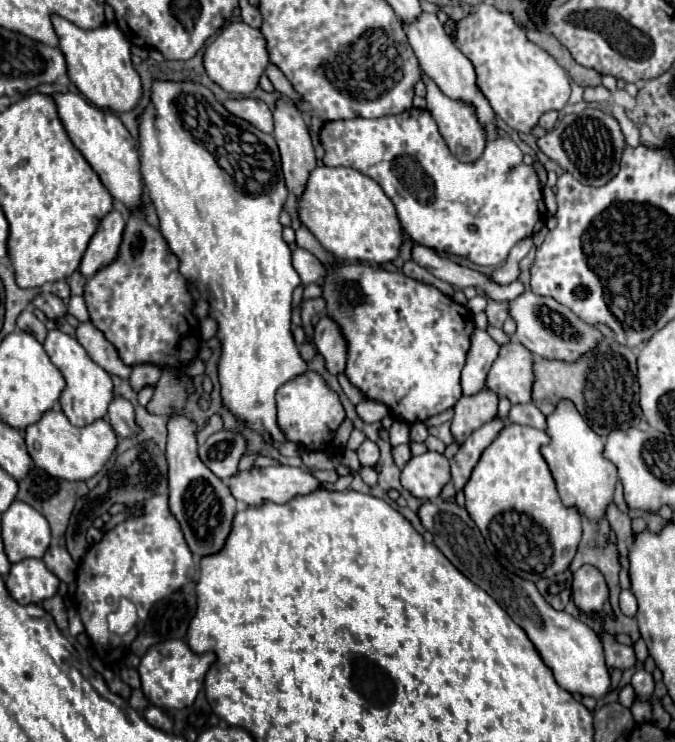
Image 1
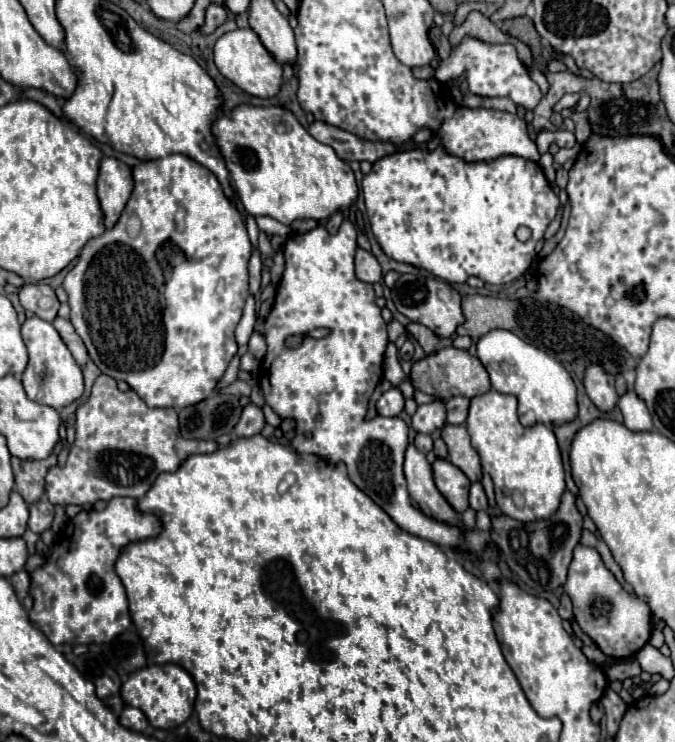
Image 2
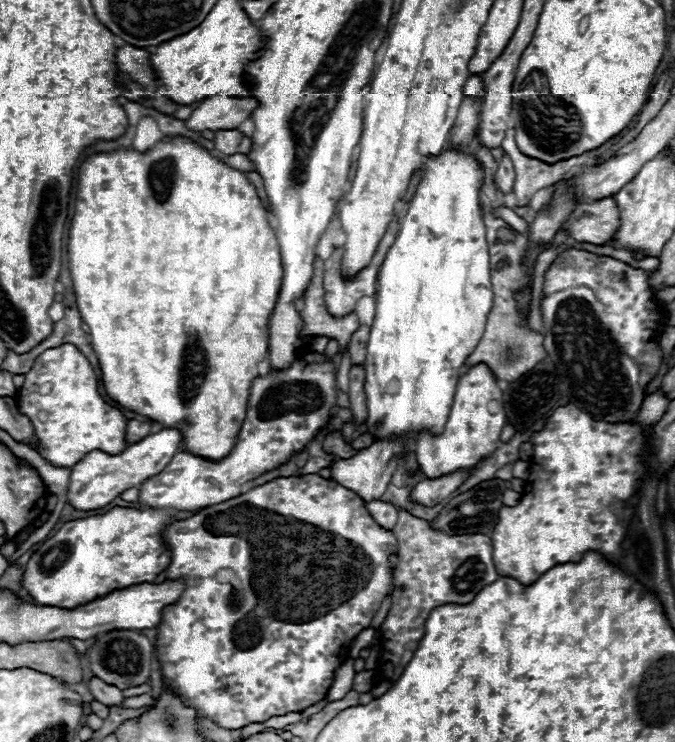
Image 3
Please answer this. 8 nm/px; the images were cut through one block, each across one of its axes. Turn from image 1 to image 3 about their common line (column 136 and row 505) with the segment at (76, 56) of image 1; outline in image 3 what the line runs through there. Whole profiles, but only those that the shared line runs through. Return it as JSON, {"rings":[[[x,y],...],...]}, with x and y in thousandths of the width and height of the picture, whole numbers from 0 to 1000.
{"rings":[[[240,577],[237,582],[219,585],[207,596],[193,598],[178,612],[157,612],[151,606],[139,606],[127,612],[116,625],[104,631],[107,639],[101,652],[101,677],[113,687],[139,687],[157,682],[184,660],[196,655],[207,655],[213,647],[237,639],[252,625],[267,598],[270,598],[270,582],[264,577]]]}

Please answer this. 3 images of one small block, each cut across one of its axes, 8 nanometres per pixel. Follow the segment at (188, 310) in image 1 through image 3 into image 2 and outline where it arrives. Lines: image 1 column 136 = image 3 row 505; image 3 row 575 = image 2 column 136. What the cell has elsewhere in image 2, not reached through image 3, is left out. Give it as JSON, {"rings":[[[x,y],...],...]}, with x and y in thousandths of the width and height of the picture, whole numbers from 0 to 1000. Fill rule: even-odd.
{"rings":[[[252,208],[237,216],[222,216],[207,224],[196,226],[196,240],[199,240],[199,256],[196,264],[175,296],[175,302],[166,310],[157,310],[151,318],[130,323],[130,329],[121,334],[113,358],[98,369],[95,375],[95,391],[101,396],[101,410],[107,415],[107,437],[121,456],[121,461],[130,469],[130,477],[136,488],[148,496],[151,504],[160,504],[172,512],[184,512],[193,518],[193,523],[222,547],[222,550],[273,550],[284,547],[290,542],[299,542],[308,536],[326,509],[332,507],[344,480],[350,477],[353,466],[347,458],[347,445],[350,437],[359,426],[359,415],[367,399],[367,350],[370,350],[370,323],[364,313],[364,302],[359,288],[341,275],[341,270],[332,264],[329,251],[323,240],[302,226],[299,221],[287,218],[284,213],[273,208]],[[201,291],[207,296],[207,313],[201,318],[190,315],[190,296]]]}

